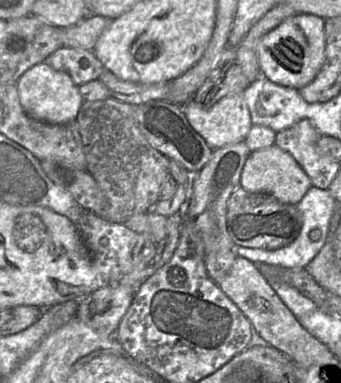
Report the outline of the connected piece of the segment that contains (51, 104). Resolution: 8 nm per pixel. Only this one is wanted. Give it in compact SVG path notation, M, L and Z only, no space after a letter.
M45 62L28 69L16 82L20 103L32 118L49 124L66 124L75 120L84 100L79 85L63 71L58 71Z

